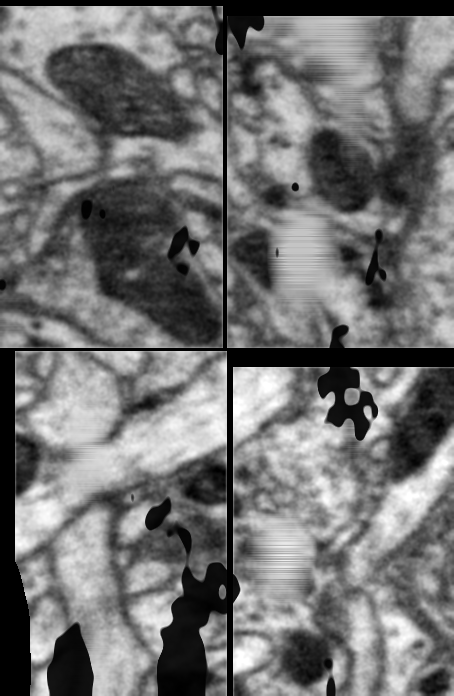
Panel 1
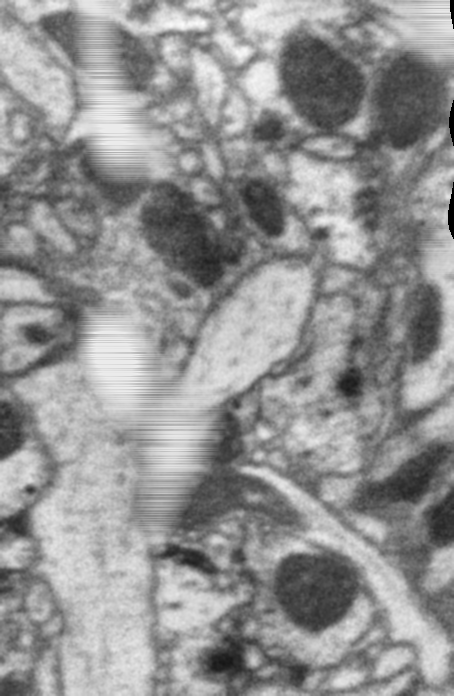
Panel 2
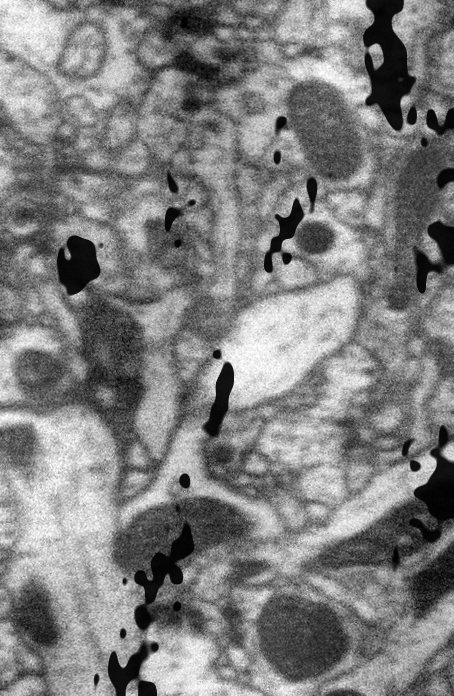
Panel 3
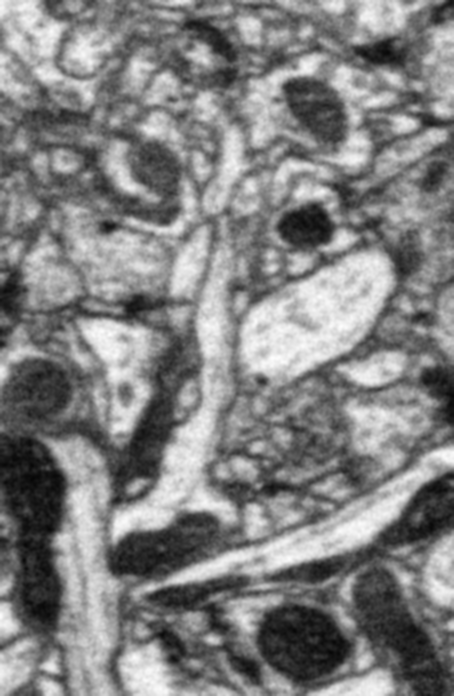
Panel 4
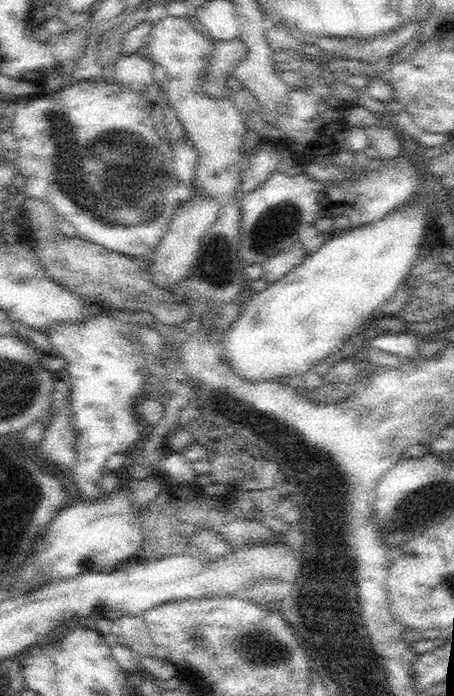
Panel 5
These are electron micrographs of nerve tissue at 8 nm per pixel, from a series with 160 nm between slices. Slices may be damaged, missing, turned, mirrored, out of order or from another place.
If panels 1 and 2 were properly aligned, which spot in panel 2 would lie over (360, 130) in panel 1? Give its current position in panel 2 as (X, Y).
(352, 48)

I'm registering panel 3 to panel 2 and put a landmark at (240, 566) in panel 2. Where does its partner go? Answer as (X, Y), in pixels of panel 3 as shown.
(230, 606)

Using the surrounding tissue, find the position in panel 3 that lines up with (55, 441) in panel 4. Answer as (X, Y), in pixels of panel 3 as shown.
(57, 440)

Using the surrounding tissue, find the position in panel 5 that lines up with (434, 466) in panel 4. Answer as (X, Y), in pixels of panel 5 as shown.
(404, 480)

